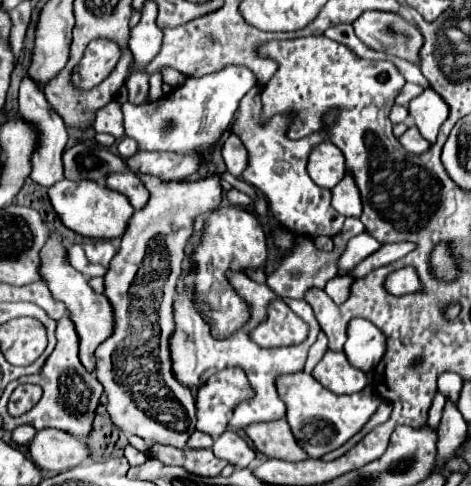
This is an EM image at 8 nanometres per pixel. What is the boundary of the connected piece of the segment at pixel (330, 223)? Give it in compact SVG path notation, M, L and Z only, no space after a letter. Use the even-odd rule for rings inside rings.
M255 87L241 99L237 121L231 127L231 131L241 137L243 145L249 151L247 169L241 173L243 181L255 185L267 197L271 215L283 227L297 231L299 235L307 235L307 237L319 237L319 235L335 237L341 231L345 217L331 207L331 191L315 185L305 169L307 155L309 155L311 147L325 141L327 137L323 133L317 133L317 137L307 137L307 139L299 139L299 141L287 139L285 125L289 123L289 119L285 115L283 117L277 115L267 125L259 125L259 115L261 115L260 90L259 87ZM281 161L291 165L289 171L285 171L285 173L275 171L275 163L281 164Z

